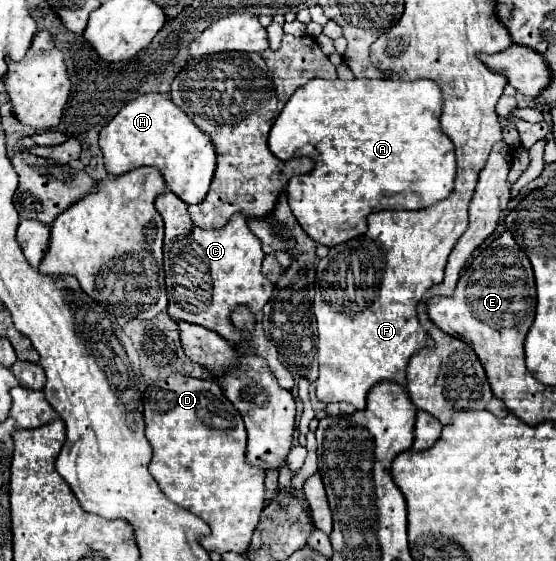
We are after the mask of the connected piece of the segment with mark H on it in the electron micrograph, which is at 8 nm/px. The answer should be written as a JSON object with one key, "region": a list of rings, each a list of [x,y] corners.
{"region":[[[148,92],[148,94],[142,94],[140,98],[128,102],[116,114],[116,118],[112,118],[112,122],[104,130],[100,130],[100,150],[104,156],[106,170],[112,176],[126,174],[140,166],[156,166],[162,172],[162,176],[166,178],[168,188],[176,196],[180,196],[186,204],[202,202],[202,198],[206,196],[208,186],[212,182],[214,170],[216,170],[216,148],[214,148],[210,136],[204,130],[196,128],[194,122],[172,102],[172,98],[168,94],[160,94],[160,92]]]}

